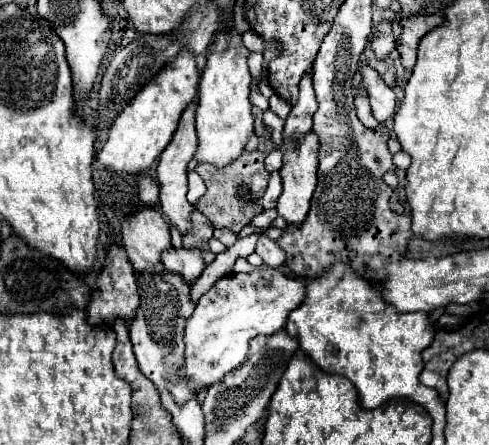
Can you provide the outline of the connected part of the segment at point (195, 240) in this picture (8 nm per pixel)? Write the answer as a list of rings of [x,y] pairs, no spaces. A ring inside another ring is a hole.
[[[195,210],[195,214],[191,214],[191,222],[195,222],[195,230],[191,230],[191,234],[183,234],[183,246],[201,246],[207,244],[209,238],[213,236],[213,226],[211,222],[207,222],[207,218]]]

